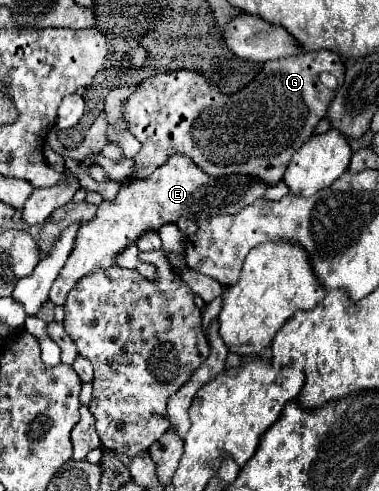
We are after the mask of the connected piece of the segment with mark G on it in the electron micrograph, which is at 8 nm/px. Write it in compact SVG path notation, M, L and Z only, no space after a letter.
M315 50L283 60L265 62L257 78L241 92L231 96L213 90L213 86L199 72L193 70L175 70L151 76L139 84L139 88L129 96L125 104L125 120L129 124L129 132L141 142L141 150L133 158L133 178L141 180L145 176L151 176L161 164L167 162L169 156L183 154L189 156L203 172L213 178L223 178L229 174L249 174L273 186L283 180L291 156L303 142L311 138L315 126L325 116L331 100L343 84L343 74L345 64L339 60L337 54L329 50Z

